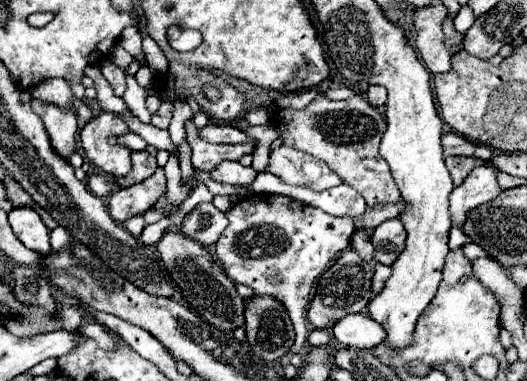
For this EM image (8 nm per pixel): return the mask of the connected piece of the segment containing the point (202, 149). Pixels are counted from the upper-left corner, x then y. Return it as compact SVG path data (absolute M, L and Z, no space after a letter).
M192 121L186 123L186 133L188 133L188 141L192 143L192 165L196 169L202 169L202 171L212 171L212 167L218 165L224 159L240 161L242 155L254 153L254 145L252 143L210 145L210 143L198 139L196 137L196 127L192 125Z

